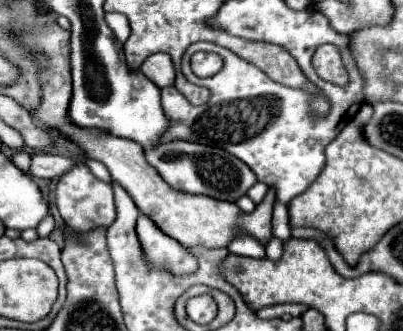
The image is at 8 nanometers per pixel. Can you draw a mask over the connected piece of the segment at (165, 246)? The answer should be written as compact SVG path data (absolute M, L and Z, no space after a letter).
M145 215L137 219L137 237L141 243L143 259L149 265L171 271L175 275L197 271L197 257L183 245L179 245L175 239L159 231Z

